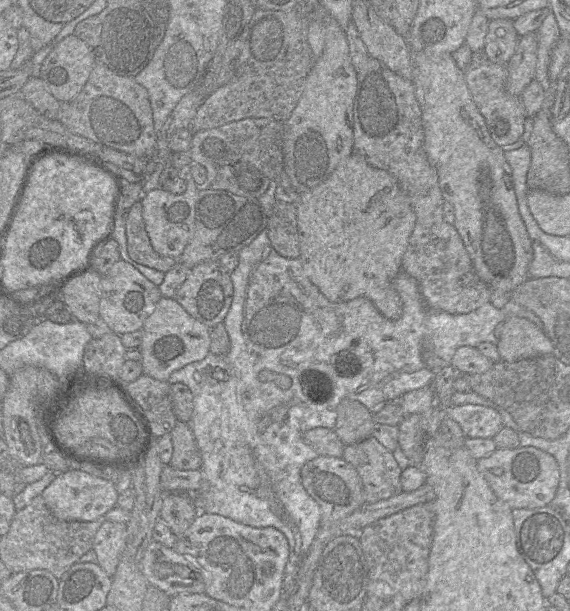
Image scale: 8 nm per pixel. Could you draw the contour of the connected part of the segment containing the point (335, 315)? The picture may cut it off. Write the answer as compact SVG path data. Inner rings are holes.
M268 226L251 244L239 252L239 264L232 271L231 280L233 283L233 300L223 321L231 342L230 351L224 356L209 353L203 360L187 364L181 369L174 371L167 380L170 385L175 383L185 384L193 395L193 414L188 424L195 436L202 456L201 470L205 478L203 490L199 491L198 494L194 494L194 498L199 512L219 514L252 527L271 526L278 529L285 535L288 541L288 562L300 566L303 557L308 552L317 534L321 520L320 506L307 493L301 482L302 466L319 454L303 441L302 434L316 427L334 430L338 405L345 398L354 399L362 403L374 414L384 404L397 402L407 392L432 386L435 374L427 368L423 361L422 353L424 349L429 349L448 365L451 365L454 353L459 347L476 347L482 342L496 343L496 336L494 334L496 326L503 323L510 316L520 317L520 315L513 312L510 308L497 308L490 302L463 314L450 314L431 310L427 307L420 293L417 281L403 270L393 280L393 286L402 300L402 314L398 319L392 320L384 317L373 302L363 296L344 303L331 302L307 277L299 258L288 259L277 253L269 239Z

